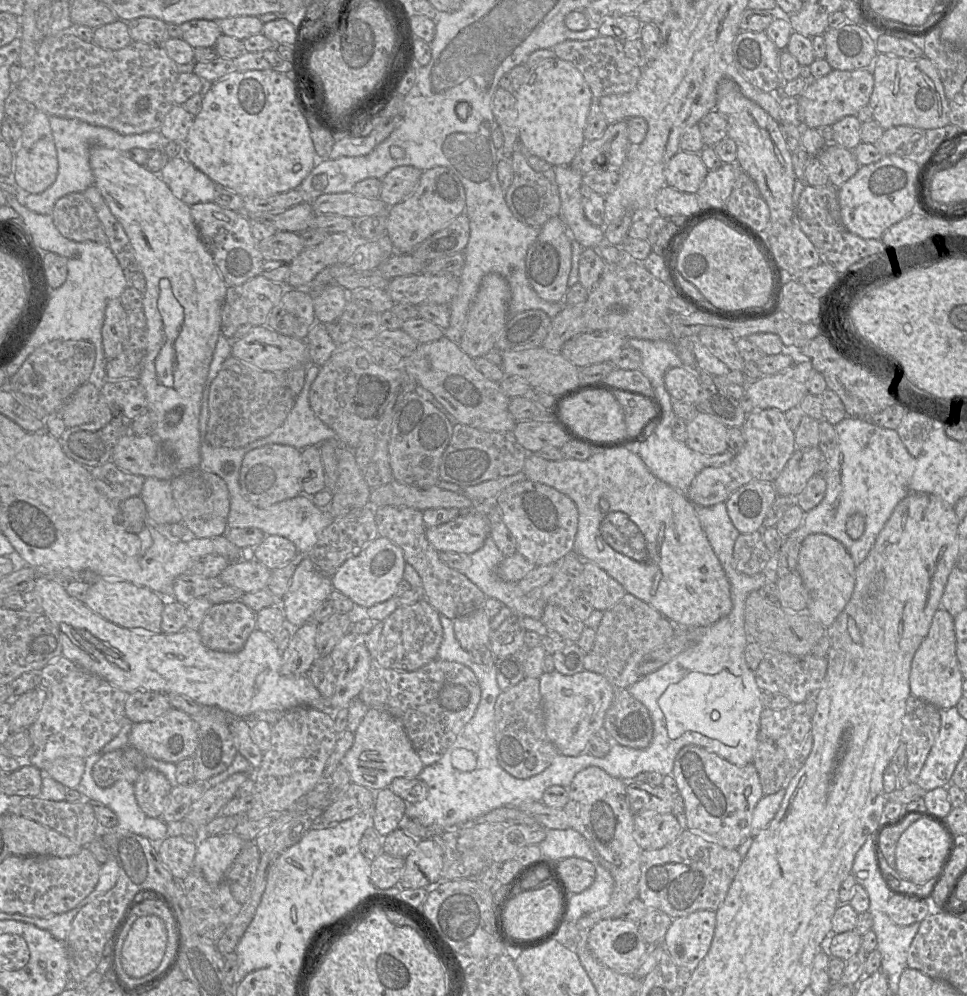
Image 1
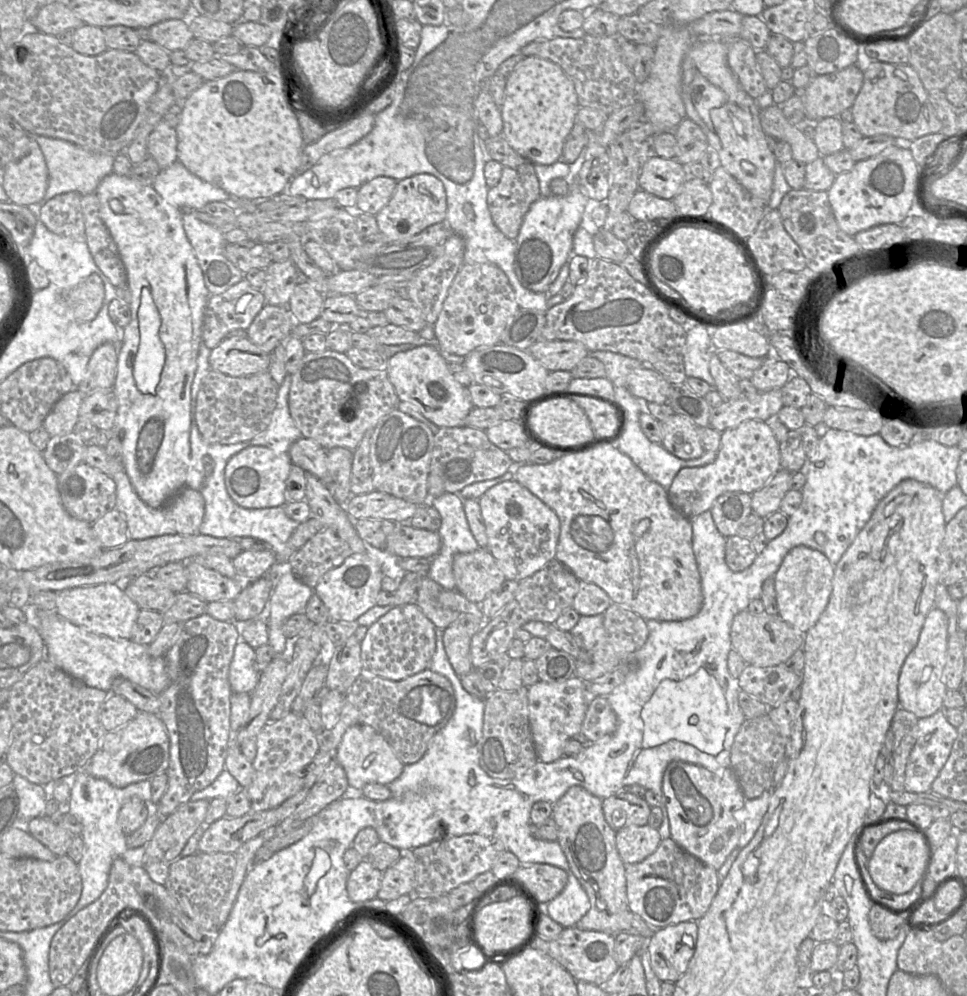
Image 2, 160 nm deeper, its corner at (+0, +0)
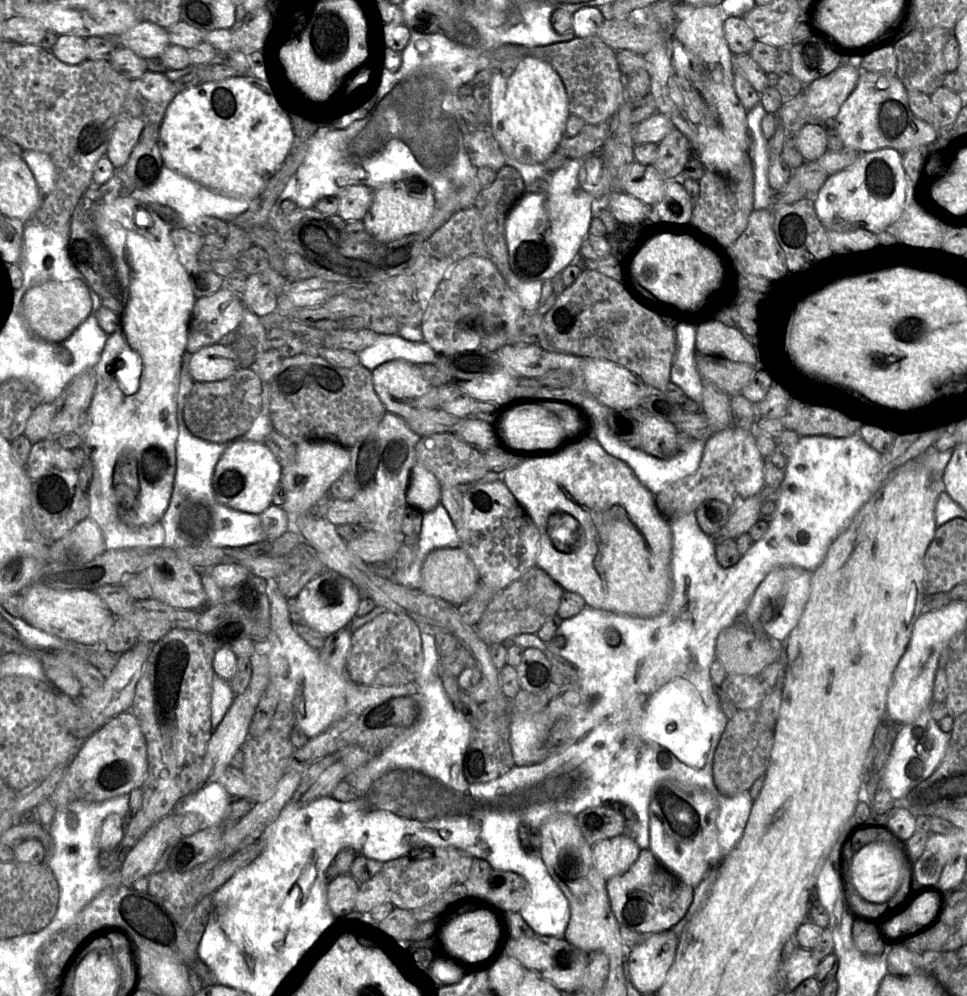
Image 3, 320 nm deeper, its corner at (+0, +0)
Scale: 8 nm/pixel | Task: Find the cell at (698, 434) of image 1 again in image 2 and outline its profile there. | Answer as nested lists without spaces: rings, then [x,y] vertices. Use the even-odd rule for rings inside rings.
[[[674,414],[661,423],[661,445],[668,452],[684,460],[695,459],[705,453],[699,437],[699,427],[689,418]]]

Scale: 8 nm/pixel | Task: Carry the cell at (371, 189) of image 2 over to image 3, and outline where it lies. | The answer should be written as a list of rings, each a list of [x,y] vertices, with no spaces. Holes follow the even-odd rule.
[[[364,185],[345,187],[337,196],[337,215],[344,221],[362,220],[373,199],[374,189]]]

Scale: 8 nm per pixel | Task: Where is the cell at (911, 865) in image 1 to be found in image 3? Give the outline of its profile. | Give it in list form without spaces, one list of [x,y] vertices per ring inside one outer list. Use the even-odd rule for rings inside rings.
[[[876,842],[866,845],[853,856],[848,868],[843,867],[845,889],[852,884],[862,899],[873,903],[885,902],[895,894],[900,885],[901,866],[895,844]]]

